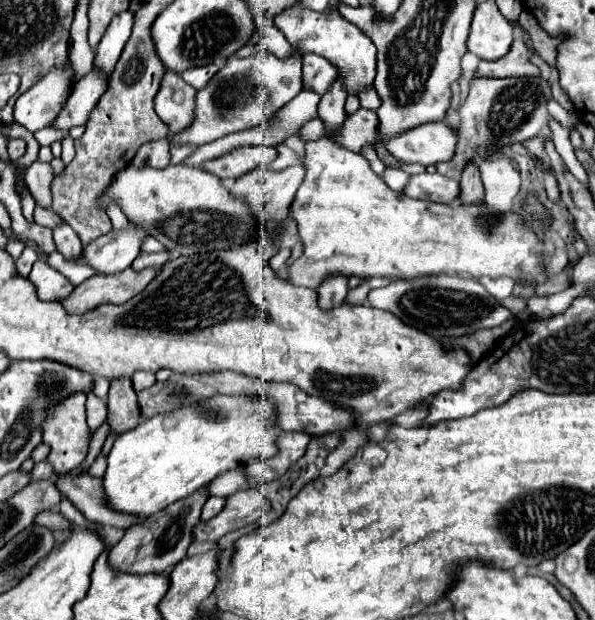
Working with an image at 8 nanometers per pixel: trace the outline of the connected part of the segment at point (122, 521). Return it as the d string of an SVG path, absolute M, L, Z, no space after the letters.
M87 472L81 474L81 476L75 476L75 478L59 474L55 486L93 524L127 530L129 526L141 524L145 520L145 518L139 518L139 516L129 516L125 512L117 512L111 506L107 506L107 496L103 492L103 482L99 478L91 478Z

